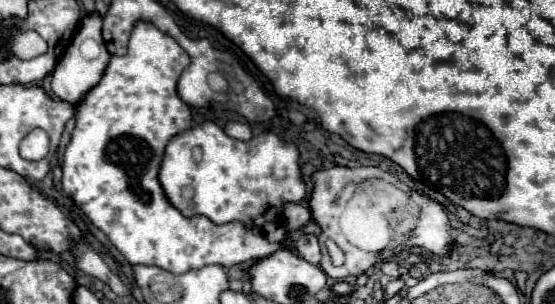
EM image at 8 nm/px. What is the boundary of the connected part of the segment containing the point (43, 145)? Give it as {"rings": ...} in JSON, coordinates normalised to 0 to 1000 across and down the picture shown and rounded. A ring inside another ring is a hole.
{"rings":[[[59,428],[56,441],[49,441],[38,467],[38,513],[49,526],[70,526],[85,513],[88,493],[88,447],[81,428]]]}

